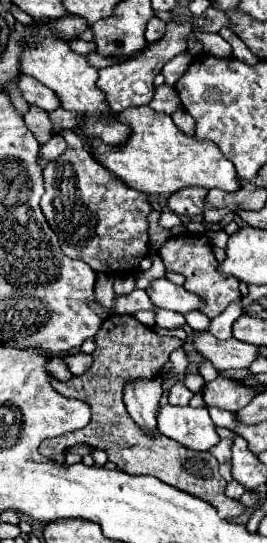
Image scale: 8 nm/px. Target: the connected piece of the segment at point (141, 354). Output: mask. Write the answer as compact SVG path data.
M111 314L103 320L101 330L95 336L97 348L93 352L93 364L83 376L73 376L67 382L61 382L57 378L51 380L53 388L63 394L65 398L77 398L89 404L91 408L91 422L77 430L69 432L57 438L43 440L39 446L39 452L47 458L65 452L67 448L75 444L87 444L95 450L107 452L109 460L117 464L119 470L127 474L149 474L159 478L161 482L175 486L187 494L193 494L205 502L209 502L221 518L237 518L245 512L245 506L241 506L237 500L225 496L227 482L221 478L217 460L209 452L193 452L191 448L175 444L175 440L169 440L167 436L161 436L155 432L149 436L143 432L135 420L127 414L127 408L123 404L123 386L127 380L135 378L153 378L159 374L163 364L169 360L169 354L183 346L179 338L159 336L155 330L143 326L135 316L121 316Z

